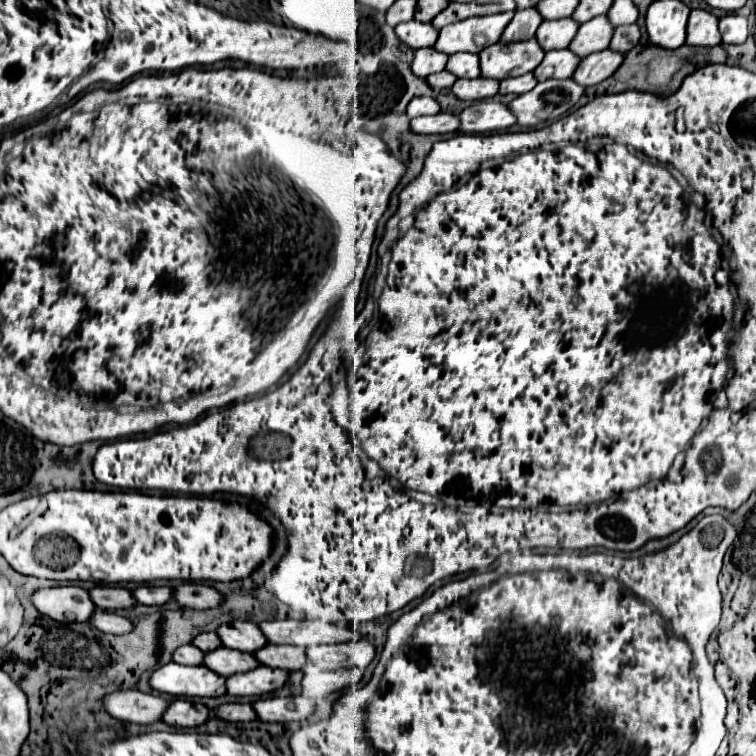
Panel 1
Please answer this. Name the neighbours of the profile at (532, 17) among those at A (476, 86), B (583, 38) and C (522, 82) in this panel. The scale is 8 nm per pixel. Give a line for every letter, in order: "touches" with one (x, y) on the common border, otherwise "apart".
A: apart
B: apart
C: apart

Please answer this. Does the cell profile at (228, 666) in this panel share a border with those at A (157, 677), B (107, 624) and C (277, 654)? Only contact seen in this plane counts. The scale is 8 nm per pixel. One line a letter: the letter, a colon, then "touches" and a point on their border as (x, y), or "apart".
A: touches (213, 671)
B: apart
C: touches (255, 658)

